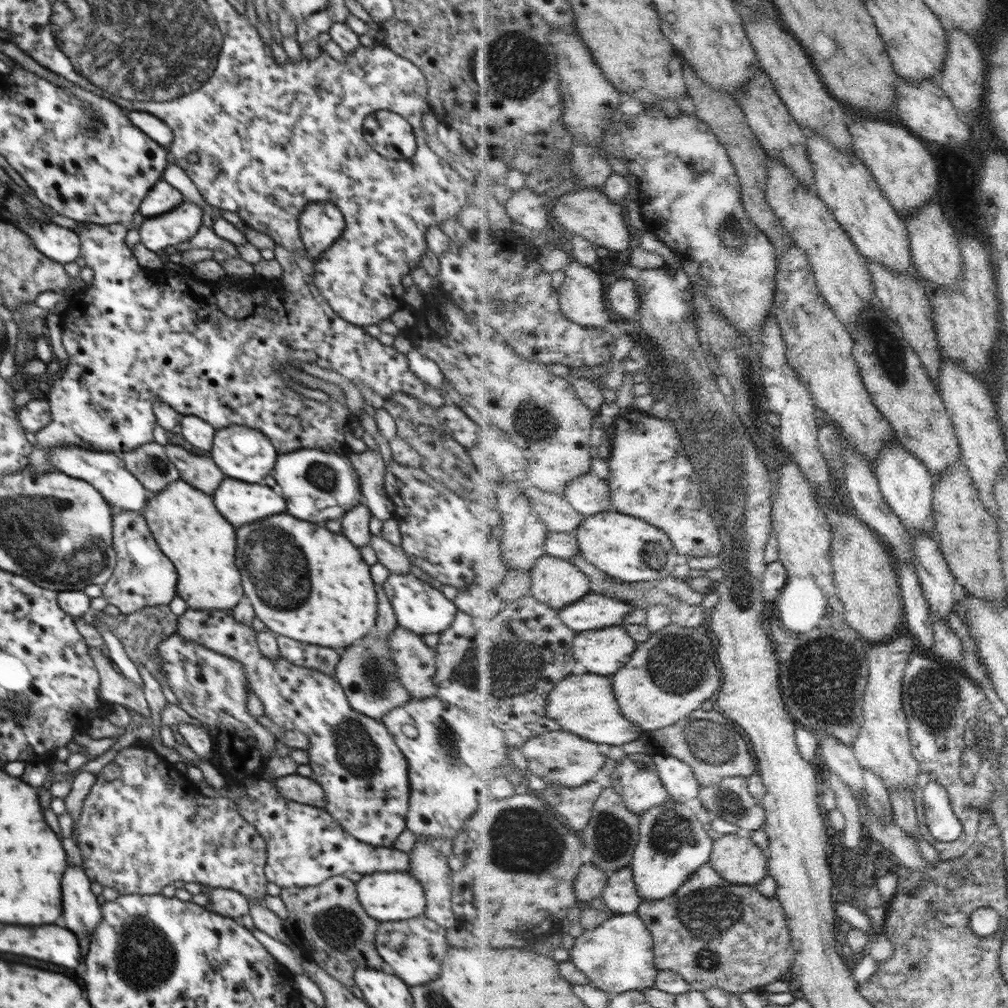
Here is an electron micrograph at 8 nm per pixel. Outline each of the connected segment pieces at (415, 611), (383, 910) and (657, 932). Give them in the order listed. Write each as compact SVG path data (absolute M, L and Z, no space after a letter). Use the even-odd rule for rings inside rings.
M411 572L408 574L391 574L384 582L384 592L392 602L397 624L402 628L420 635L440 634L444 632L455 619L459 611L451 598L449 591L439 591Z
M374 872L356 882L357 895L364 910L376 920L402 921L424 915L426 897L422 883L408 872Z
M711 862L693 874L674 896L645 900L638 914L653 932L657 968L679 972L696 990L706 992L715 986L736 994L763 990L776 980L790 979L797 964L789 916L778 896L766 896L757 885L730 882Z

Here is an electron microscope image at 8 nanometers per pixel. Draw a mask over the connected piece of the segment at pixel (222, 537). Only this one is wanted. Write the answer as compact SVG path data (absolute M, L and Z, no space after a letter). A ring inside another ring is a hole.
M179 479L166 485L142 510L161 551L178 573L177 594L193 609L233 610L244 596L242 577L236 566L236 532L220 516L208 494Z

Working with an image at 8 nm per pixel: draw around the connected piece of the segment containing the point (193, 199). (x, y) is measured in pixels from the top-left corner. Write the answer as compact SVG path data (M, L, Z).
M170 161L161 179L171 184L174 188L177 188L183 197L190 203L200 206L200 208L210 215L212 219L221 217L218 211L212 209L210 205L204 201L205 198L200 195L197 186L186 174L186 171L180 168L174 161Z

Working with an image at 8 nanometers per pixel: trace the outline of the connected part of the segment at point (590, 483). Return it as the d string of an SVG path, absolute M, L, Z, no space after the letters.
M594 472L582 475L570 483L566 496L586 517L600 514L614 508L611 482L602 480Z

